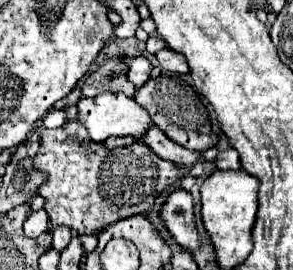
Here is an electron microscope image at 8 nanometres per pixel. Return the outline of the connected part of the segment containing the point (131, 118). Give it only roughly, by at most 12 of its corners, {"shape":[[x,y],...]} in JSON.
{"shape":[[119,92],[77,102],[95,142],[139,140],[153,126],[147,110]]}

